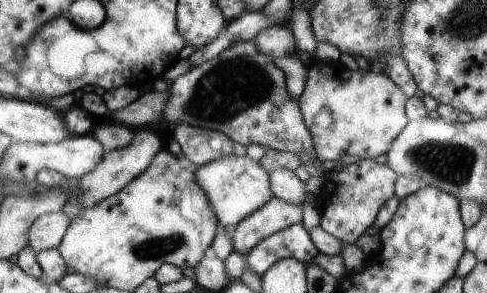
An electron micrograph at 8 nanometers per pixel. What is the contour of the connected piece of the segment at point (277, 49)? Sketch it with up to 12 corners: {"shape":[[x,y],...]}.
{"shape":[[287,26],[263,30],[253,41],[261,53],[291,56],[295,37]]}

